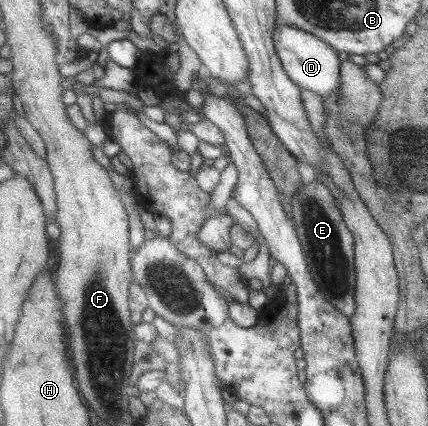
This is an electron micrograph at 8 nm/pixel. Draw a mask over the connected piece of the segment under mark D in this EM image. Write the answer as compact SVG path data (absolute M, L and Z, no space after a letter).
M277 26L274 36L278 55L283 66L295 84L302 89L311 90L324 98L336 101L336 88L338 87L338 76L341 67L337 51L313 36L309 32L303 32L294 26Z

